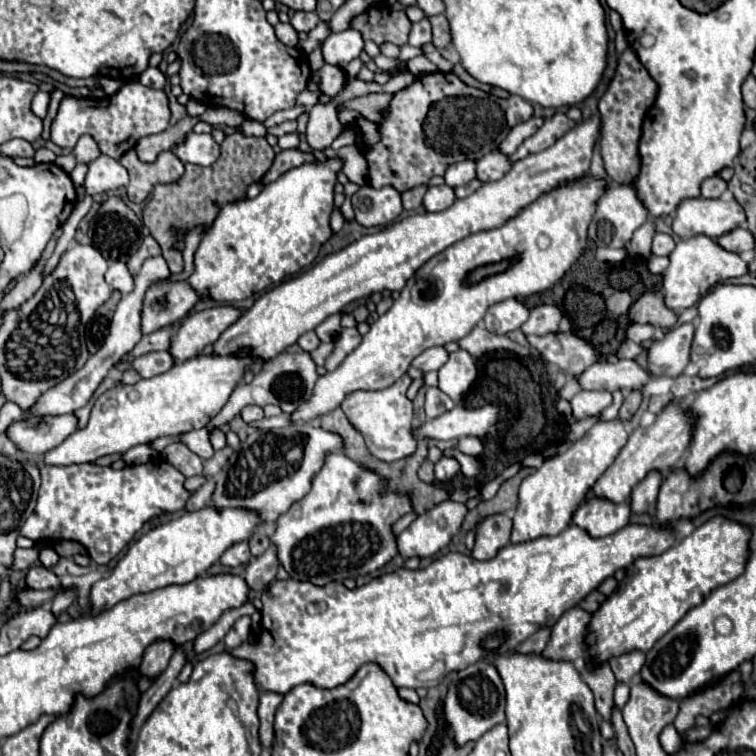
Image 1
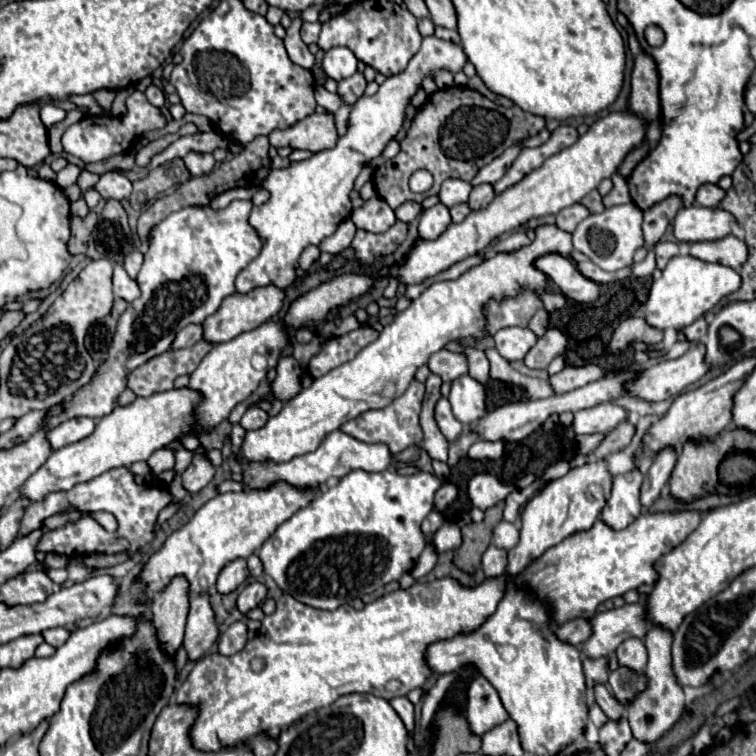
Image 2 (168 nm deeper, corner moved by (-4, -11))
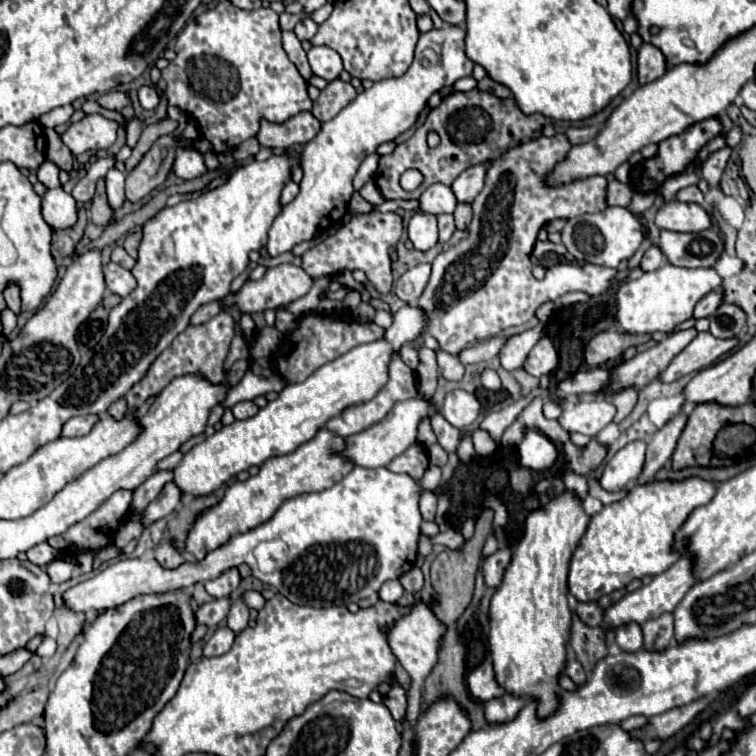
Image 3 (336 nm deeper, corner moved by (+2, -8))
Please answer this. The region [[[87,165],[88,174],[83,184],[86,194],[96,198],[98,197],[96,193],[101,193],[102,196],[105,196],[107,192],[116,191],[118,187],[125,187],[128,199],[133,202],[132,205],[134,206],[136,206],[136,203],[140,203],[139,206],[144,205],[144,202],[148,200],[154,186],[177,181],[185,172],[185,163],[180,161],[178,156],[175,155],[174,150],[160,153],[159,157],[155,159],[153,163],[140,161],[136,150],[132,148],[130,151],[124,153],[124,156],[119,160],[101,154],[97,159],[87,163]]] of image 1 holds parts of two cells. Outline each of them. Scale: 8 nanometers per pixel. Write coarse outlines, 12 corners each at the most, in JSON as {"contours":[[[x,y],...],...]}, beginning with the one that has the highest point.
{"contours":[[[136,150],[119,162],[128,171],[125,188],[134,206],[144,205],[154,186],[177,181],[185,163],[174,150],[153,163]],[[101,154],[87,165],[86,194],[105,196],[127,187],[128,171]]]}

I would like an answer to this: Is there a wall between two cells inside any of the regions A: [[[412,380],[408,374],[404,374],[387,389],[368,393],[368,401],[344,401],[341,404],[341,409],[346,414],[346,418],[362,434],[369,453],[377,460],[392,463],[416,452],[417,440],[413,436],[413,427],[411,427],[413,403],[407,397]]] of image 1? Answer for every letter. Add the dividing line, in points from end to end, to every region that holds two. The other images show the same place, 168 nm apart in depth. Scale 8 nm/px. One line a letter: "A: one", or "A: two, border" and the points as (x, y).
A: one

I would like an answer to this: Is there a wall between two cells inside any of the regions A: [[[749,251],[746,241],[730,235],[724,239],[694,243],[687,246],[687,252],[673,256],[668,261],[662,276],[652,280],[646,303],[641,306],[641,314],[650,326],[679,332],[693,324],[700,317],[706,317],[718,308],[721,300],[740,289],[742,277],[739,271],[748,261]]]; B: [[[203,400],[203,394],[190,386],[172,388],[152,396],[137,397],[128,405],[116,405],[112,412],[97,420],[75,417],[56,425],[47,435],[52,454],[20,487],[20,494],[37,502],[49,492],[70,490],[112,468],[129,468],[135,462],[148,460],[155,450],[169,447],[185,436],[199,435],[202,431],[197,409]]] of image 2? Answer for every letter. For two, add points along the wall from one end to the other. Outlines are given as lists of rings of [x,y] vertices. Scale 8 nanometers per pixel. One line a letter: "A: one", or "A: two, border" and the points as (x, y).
A: two, border (687, 252), (705, 261), (722, 263), (738, 271)
B: two, border (96, 420), (93, 429), (88, 435), (78, 441), (68, 443), (53, 450)

